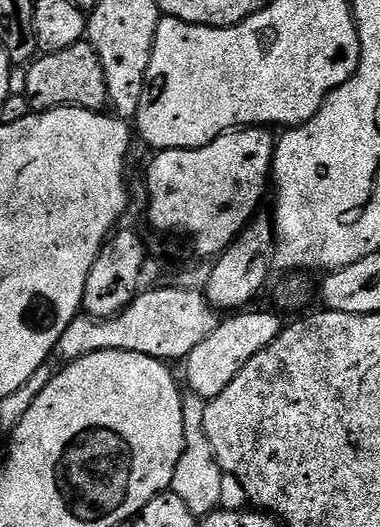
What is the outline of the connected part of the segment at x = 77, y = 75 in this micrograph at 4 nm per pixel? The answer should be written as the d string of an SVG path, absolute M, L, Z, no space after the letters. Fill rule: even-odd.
M82 40L71 44L71 48L63 48L63 52L41 54L34 58L27 66L24 96L33 112L54 110L60 106L81 106L85 110L104 111L109 106L109 93L103 64L95 48L88 40Z

